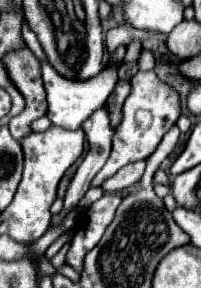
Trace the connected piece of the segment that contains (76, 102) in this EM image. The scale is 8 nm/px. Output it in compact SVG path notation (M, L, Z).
M23 23L23 39L27 43L27 47L41 59L43 63L43 81L45 81L45 89L47 89L47 103L49 103L49 109L47 109L47 117L51 119L53 125L59 125L63 129L79 129L81 127L81 121L85 121L85 117L89 113L93 113L93 109L99 109L101 105L105 105L107 97L113 93L119 77L117 77L117 69L103 69L97 77L89 79L89 81L69 81L65 77L61 77L59 73L55 73L55 69L47 63L45 55L43 55L43 49L37 41L37 37L27 29L27 25Z

